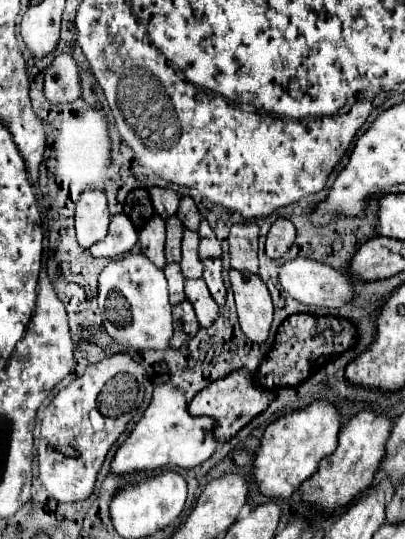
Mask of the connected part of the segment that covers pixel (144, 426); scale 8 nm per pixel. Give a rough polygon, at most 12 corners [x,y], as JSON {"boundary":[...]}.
{"boundary":[[158,383],[112,473],[186,469],[218,445],[212,417]]}

